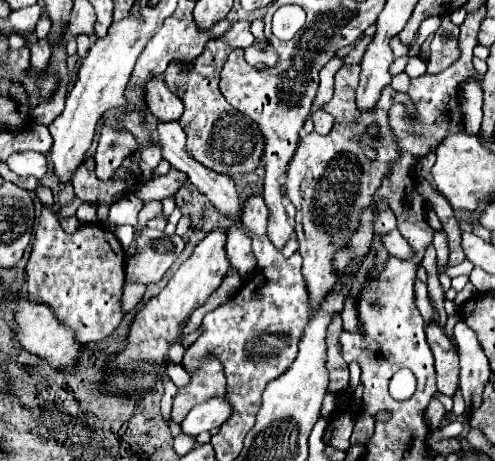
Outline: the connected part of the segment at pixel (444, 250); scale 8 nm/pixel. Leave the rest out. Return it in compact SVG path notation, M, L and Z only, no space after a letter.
M438 230L434 232L434 246L438 252L438 272L442 272L442 268L448 264L448 244L446 244L446 236Z

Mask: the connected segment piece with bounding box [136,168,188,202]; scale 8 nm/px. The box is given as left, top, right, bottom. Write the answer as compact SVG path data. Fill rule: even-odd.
M170 168L168 174L164 176L158 176L154 180L148 180L148 182L142 182L136 190L136 196L144 202L150 202L150 200L162 200L166 196L172 196L182 184L186 184L188 176L176 168Z

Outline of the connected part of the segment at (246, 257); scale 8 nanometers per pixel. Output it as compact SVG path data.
M238 226L228 228L226 258L230 266L234 266L242 274L242 278L248 278L250 272L254 272L254 254L250 248L250 238L244 232L240 232Z

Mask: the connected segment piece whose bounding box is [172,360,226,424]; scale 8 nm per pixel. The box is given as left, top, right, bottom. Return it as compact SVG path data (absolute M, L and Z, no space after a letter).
M206 360L202 368L192 376L192 382L186 388L180 388L174 396L172 406L172 420L174 424L180 424L190 408L196 404L202 404L204 400L212 400L216 396L226 394L226 378L222 372L222 366L216 360Z

